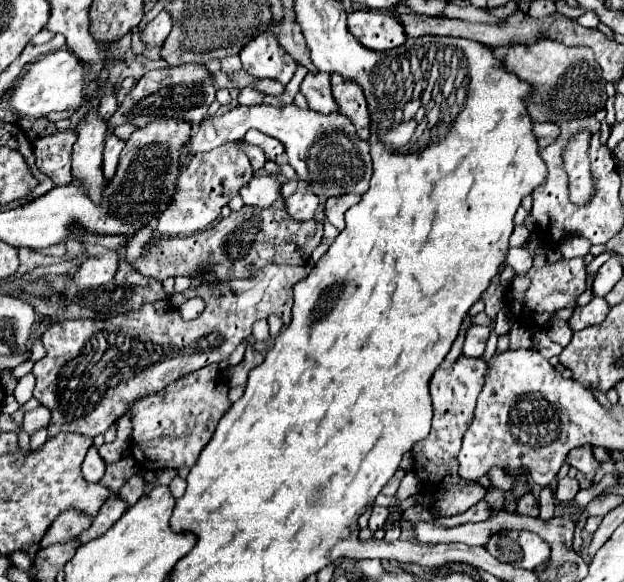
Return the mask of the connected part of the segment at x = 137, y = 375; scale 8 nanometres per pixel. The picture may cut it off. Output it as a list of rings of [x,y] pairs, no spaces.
[[[313,263],[301,267],[267,265],[261,271],[253,273],[249,279],[231,279],[203,285],[197,289],[197,295],[205,301],[205,311],[193,321],[183,321],[179,309],[175,307],[167,309],[165,313],[157,313],[153,303],[147,303],[141,309],[109,319],[65,319],[51,325],[41,335],[47,357],[37,361],[33,367],[33,375],[37,379],[33,397],[43,403],[53,415],[51,425],[47,427],[47,437],[55,437],[57,433],[83,433],[89,437],[103,435],[141,397],[165,389],[179,377],[199,371],[205,365],[227,361],[235,347],[251,335],[251,327],[257,319],[277,315],[288,325],[292,319],[293,285],[305,279],[311,269]]]

